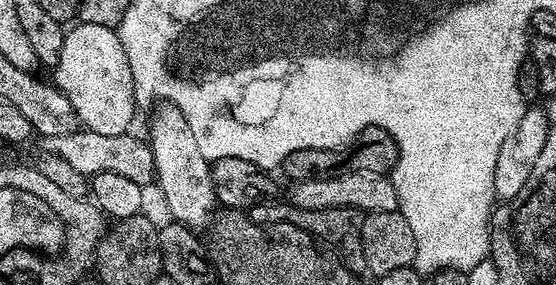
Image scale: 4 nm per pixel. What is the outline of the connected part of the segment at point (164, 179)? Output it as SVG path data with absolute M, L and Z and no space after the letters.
M172 102L159 103L152 114L148 143L154 154L156 182L166 195L173 221L184 224L192 231L202 232L202 229L205 231L211 227L218 208L211 163L199 149L183 109L174 105Z

